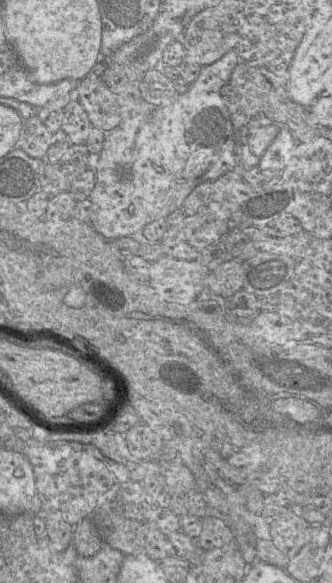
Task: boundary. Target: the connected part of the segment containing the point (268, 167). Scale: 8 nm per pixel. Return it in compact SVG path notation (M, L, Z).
M281 126L280 132L275 140L260 157L258 163L258 167L260 168L260 170L269 172L281 172L290 160L292 151L295 149L297 143L303 142L297 142L293 137L293 133L287 127Z

